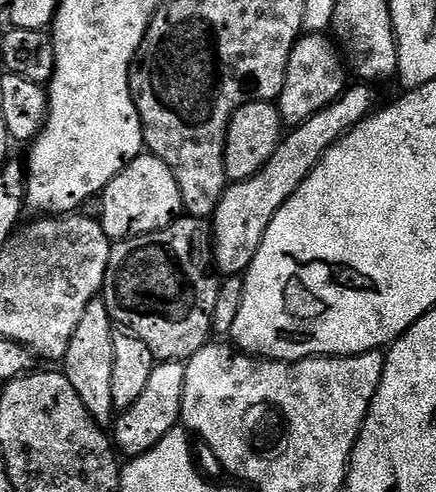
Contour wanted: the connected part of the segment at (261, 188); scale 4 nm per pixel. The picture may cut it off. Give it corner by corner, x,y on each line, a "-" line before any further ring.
370,84
351,85
328,108
316,112
312,120
302,126
295,126
283,137
282,145
268,160
268,164
256,176
243,182
230,182
216,208
212,219
214,231
214,264
222,276
242,276
252,264
272,216
308,180
316,164
352,128
356,128
370,117
375,109
374,90

